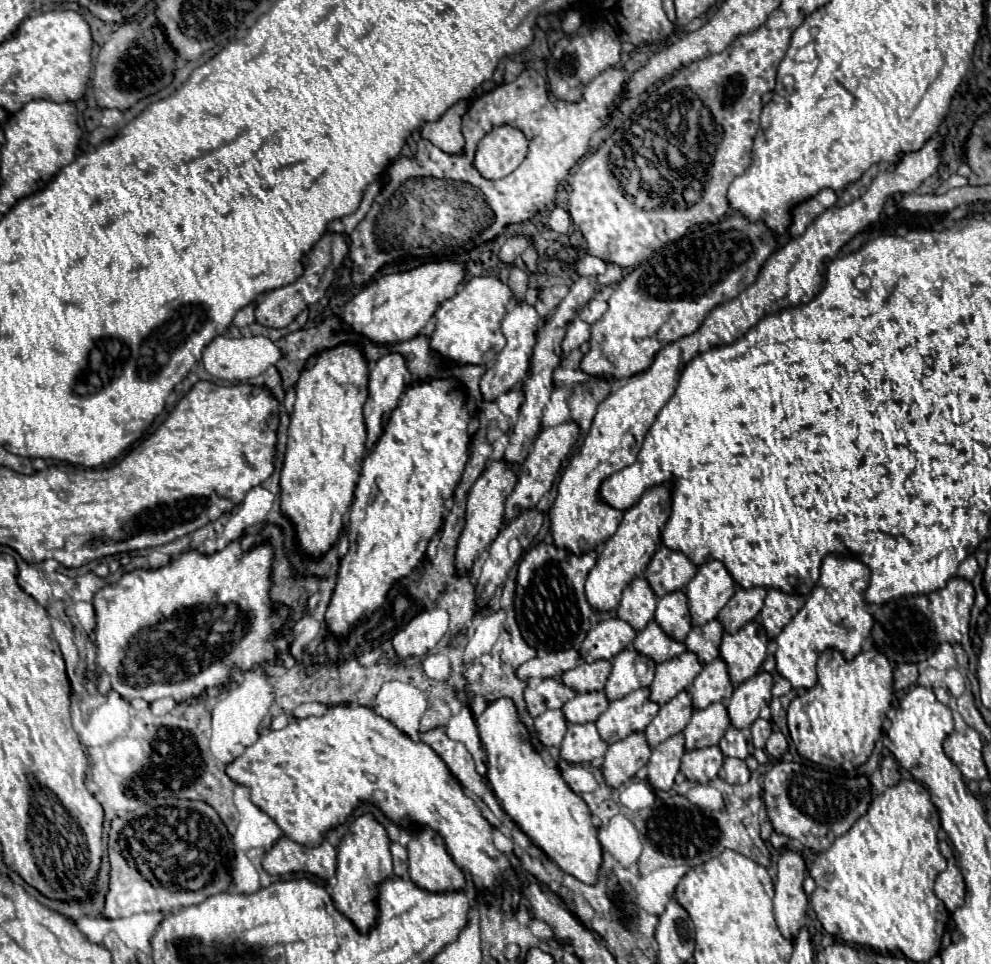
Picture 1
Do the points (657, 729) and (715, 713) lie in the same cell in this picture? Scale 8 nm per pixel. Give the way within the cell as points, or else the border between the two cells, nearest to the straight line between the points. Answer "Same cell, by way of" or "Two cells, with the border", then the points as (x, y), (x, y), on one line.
Two cells, with the border (683, 733), (684, 728), (686, 728), (688, 722), (690, 722), (690, 718), (692, 717), (694, 710)

